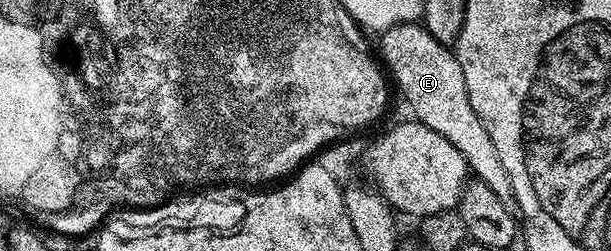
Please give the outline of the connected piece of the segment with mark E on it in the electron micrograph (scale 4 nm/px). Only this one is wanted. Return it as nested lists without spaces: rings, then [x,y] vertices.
[[[419,22],[400,23],[397,27],[390,27],[379,39],[383,66],[394,83],[396,78],[409,109],[416,114],[413,115],[415,122],[446,137],[446,141],[450,141],[450,145],[462,153],[469,172],[479,182],[490,185],[498,201],[502,201],[508,211],[515,212],[516,198],[510,177],[506,173],[506,165],[502,165],[502,157],[498,157],[498,149],[494,149],[494,141],[490,141],[486,125],[482,125],[478,113],[474,113],[470,105],[466,81],[462,77],[462,65],[458,65],[455,50],[449,44],[434,41],[434,37],[430,37],[430,33]]]

